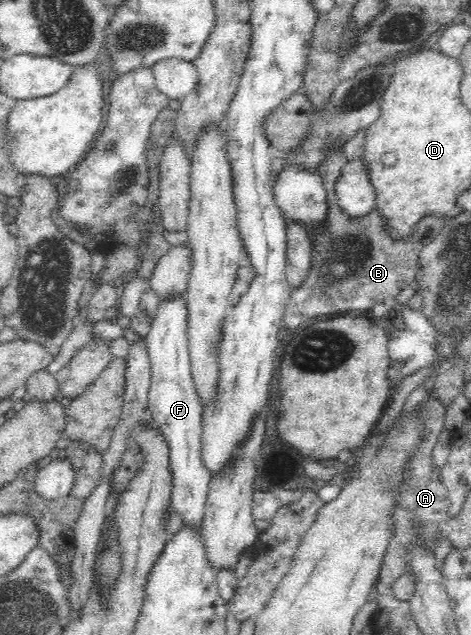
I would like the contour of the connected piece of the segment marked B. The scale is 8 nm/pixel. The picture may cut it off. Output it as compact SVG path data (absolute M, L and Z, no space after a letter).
M337 150L333 158L317 168L329 199L327 234L314 236L312 232L307 233L309 240L315 241L312 244L311 271L308 279L293 290L284 306L283 334L289 330L293 334L295 326L300 326L313 316L335 316L335 312L345 310L367 312L375 304L385 302L389 296L397 296L415 281L415 274L419 270L419 251L442 229L444 220L427 216L421 218L411 237L395 240L388 235L383 217L376 210L365 218L351 220L341 210L336 199L336 183L345 163L342 150Z

